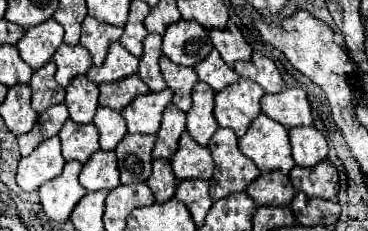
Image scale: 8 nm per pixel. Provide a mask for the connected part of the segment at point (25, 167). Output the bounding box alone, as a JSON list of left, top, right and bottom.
[16,137,66,191]

